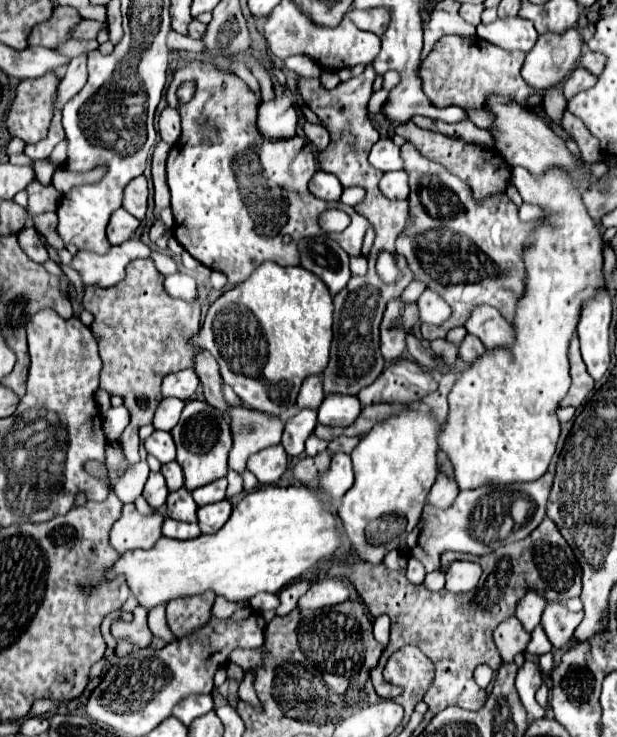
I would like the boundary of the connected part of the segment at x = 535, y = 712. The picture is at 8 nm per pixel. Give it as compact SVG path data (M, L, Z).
M525 661L517 671L515 685L519 691L521 703L529 713L529 719L541 719L545 715L543 707L539 707L539 703L535 701L535 691L539 689L541 683L543 683L543 677L541 677L539 667L533 661Z

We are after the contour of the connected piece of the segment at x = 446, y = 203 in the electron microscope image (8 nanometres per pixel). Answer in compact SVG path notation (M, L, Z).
M411 143L401 145L401 159L405 163L405 173L409 175L409 223L405 231L397 239L397 253L405 255L409 269L413 271L413 279L425 283L427 289L437 291L451 307L451 317L441 325L439 331L429 331L429 325L421 325L421 333L427 341L433 341L437 337L445 337L449 329L461 327L469 311L479 303L489 303L491 307L499 309L499 313L511 323L515 317L515 305L523 295L523 275L525 265L521 259L521 245L523 239L529 235L529 231L535 227L535 221L523 223L517 217L517 206L509 201L505 195L489 197L481 203L477 203L471 197L471 189L467 183L463 183L459 177L451 175L443 165L437 165L435 161L425 159Z

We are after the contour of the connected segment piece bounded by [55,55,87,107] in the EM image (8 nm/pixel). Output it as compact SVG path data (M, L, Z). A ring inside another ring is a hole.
M79 55L73 57L63 79L59 85L59 97L55 107L63 107L77 91L83 89L83 85L87 83L87 55Z

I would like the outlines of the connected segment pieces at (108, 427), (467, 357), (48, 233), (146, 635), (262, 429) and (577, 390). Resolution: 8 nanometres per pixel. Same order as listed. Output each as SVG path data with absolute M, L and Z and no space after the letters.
M125 407L109 409L105 419L103 419L103 429L105 429L107 439L117 441L119 435L123 433L123 429L127 427L127 423L129 423L129 411Z
M465 335L465 339L463 339L463 343L459 345L459 359L463 361L463 363L473 363L477 357L481 357L485 353L485 347L483 347L483 343L477 339L477 337L473 337L473 335Z
M41 213L41 215L33 215L31 217L33 227L45 237L45 241L55 247L55 249L63 249L63 241L57 233L57 213Z
M135 607L133 611L133 621L125 623L125 621L115 621L111 625L111 633L115 639L125 639L135 643L137 647L147 647L153 639L153 633L147 627L147 609L143 607Z
M229 407L227 411L233 449L229 453L229 469L237 473L245 473L247 459L271 445L281 443L283 421L275 415L263 415L261 411L253 411L251 407Z
M577 335L571 339L571 347L569 347L569 361L571 361L571 377L573 377L573 385L571 385L571 393L565 395L565 399L561 401L561 407L581 406L589 394L593 391L593 379L585 369L585 363L581 359L579 353L579 339Z

